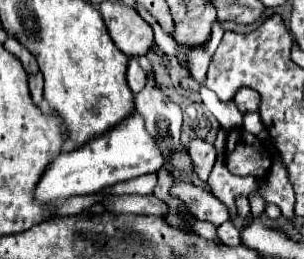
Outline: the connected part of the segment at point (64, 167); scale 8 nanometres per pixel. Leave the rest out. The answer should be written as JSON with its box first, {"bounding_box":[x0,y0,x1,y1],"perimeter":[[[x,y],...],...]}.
{"bounding_box":[33,112,163,204],"perimeter":[[[133,112],[127,120],[123,120],[119,126],[115,126],[107,134],[87,142],[81,148],[75,148],[73,152],[57,154],[49,162],[43,176],[39,178],[39,184],[35,186],[35,192],[33,192],[33,200],[39,204],[55,204],[71,196],[97,194],[121,180],[157,172],[161,166],[163,166],[163,156],[159,148],[153,144],[151,136],[145,132],[143,118],[137,112]]]}

